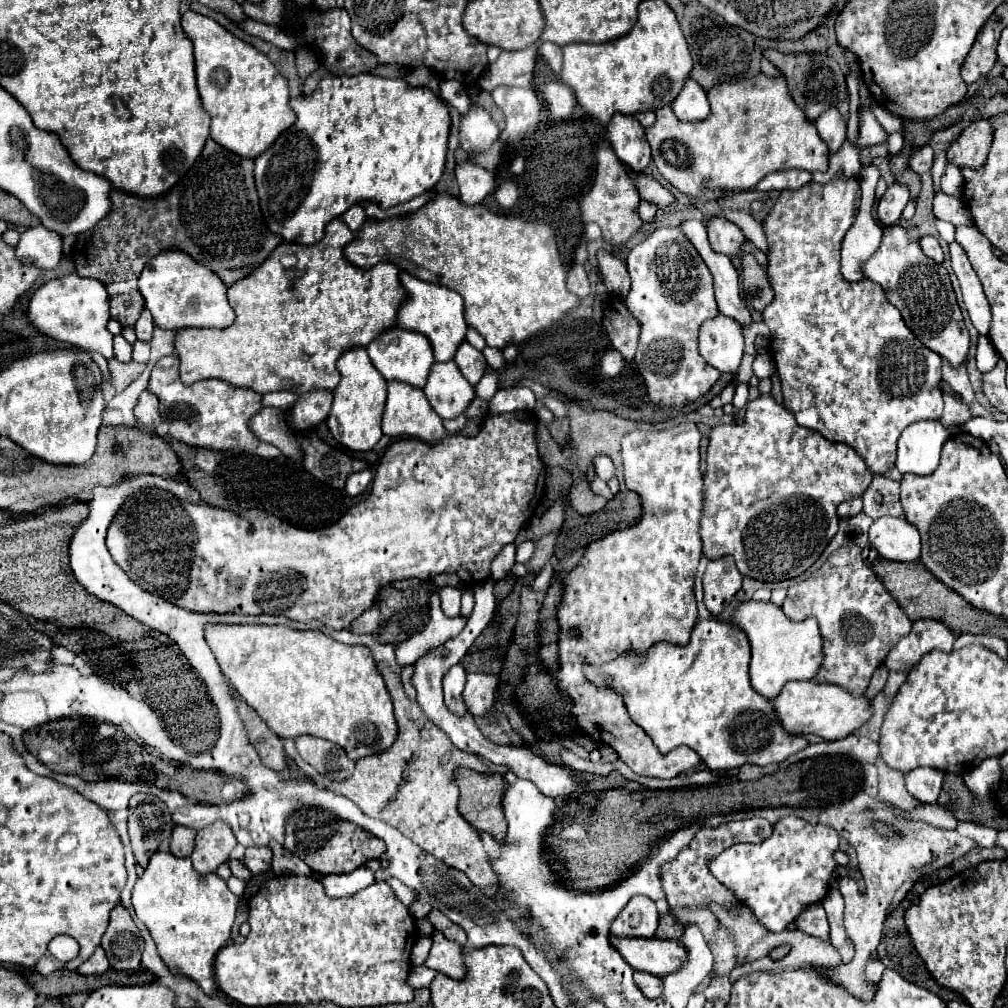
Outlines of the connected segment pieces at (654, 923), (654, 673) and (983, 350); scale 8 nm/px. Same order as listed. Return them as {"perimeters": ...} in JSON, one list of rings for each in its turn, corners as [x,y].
{"perimeters":[[[[634,897],[610,925],[616,937],[654,937],[658,927],[658,909],[648,897]]],[[[718,619],[698,621],[690,641],[686,645],[654,643],[648,651],[626,651],[614,661],[602,663],[600,667],[586,663],[584,673],[590,683],[596,687],[612,687],[624,697],[624,705],[636,725],[640,725],[646,735],[654,741],[660,753],[668,753],[674,747],[688,745],[710,769],[734,769],[746,763],[752,765],[770,765],[788,759],[790,755],[802,751],[808,745],[808,739],[802,735],[788,735],[782,731],[770,701],[758,695],[748,679],[750,663],[750,645],[746,635],[730,623]]],[[[978,337],[976,345],[976,367],[982,373],[988,373],[998,363],[998,353],[994,351],[988,337]]]]}

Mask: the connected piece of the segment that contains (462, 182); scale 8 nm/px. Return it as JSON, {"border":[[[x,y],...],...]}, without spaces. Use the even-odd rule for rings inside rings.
{"border":[[[470,161],[460,163],[456,167],[456,179],[458,179],[458,185],[460,185],[460,199],[466,205],[480,203],[496,187],[494,175],[488,173],[486,169],[470,163]]]}

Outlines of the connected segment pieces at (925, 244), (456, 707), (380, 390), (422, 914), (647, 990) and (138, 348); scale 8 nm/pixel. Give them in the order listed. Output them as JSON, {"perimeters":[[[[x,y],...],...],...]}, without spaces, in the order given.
{"perimeters":[[[[930,235],[922,237],[922,239],[920,239],[920,247],[922,247],[922,251],[924,251],[930,259],[934,259],[934,261],[942,263],[944,255],[942,255],[942,249],[940,249],[940,245],[938,245],[936,237],[930,237]]],[[[454,665],[444,679],[444,703],[458,717],[468,715],[468,709],[462,701],[464,685],[466,685],[466,671],[462,665]]],[[[366,347],[346,349],[336,363],[342,379],[334,389],[334,401],[328,415],[328,427],[334,439],[352,451],[370,451],[382,437],[380,421],[386,403],[386,379],[370,363]]],[[[416,901],[409,907],[410,913],[416,919],[422,919],[427,917],[428,913],[432,910],[432,906],[428,902]]],[[[634,971],[634,981],[638,983],[640,991],[650,997],[650,999],[656,999],[662,995],[662,979],[660,977],[654,977],[652,973],[642,973],[642,971]]],[[[137,340],[132,345],[132,358],[136,362],[147,364],[150,359],[149,343]]]]}

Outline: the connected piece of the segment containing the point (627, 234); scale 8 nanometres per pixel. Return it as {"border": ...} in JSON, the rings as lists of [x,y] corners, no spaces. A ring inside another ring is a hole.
{"border":[[[622,171],[622,177],[620,175],[596,175],[592,189],[588,191],[588,195],[582,195],[580,199],[580,217],[584,225],[598,223],[602,229],[602,239],[606,243],[624,245],[642,227],[638,205],[640,205],[638,191],[634,191],[634,185],[630,183],[630,177],[626,175],[626,171]]]}

